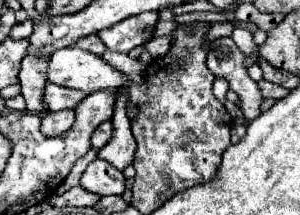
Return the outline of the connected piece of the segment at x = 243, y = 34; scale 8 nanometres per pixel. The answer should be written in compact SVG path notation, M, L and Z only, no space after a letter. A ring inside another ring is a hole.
M234 28L232 31L232 39L247 57L251 56L254 52L258 54L259 47L254 43L253 36L248 30L244 28Z

